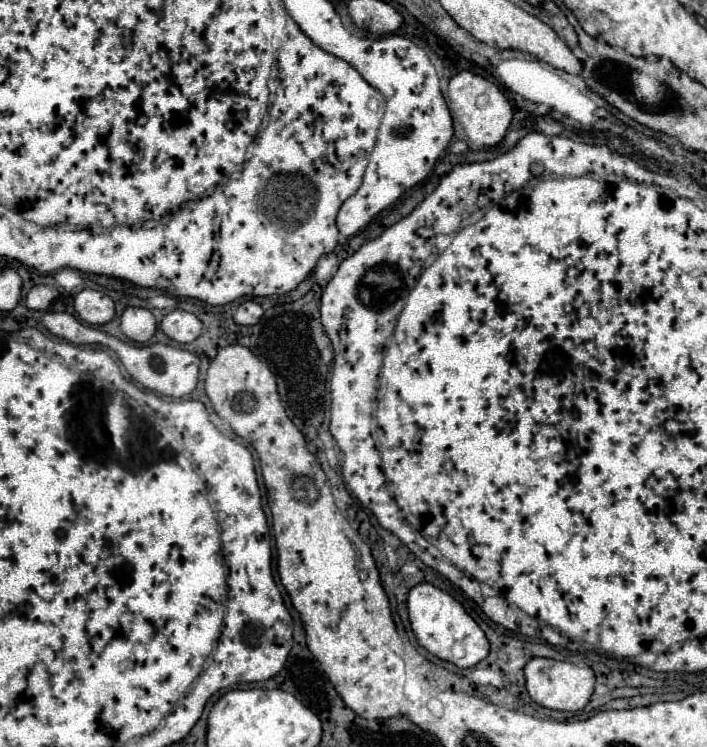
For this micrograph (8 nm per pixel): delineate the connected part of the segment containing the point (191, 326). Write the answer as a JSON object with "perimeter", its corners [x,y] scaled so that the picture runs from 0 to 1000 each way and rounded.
{"perimeter":[[[248,414],[231,424],[228,440],[248,459],[270,459],[284,448],[287,432],[273,419]]]}

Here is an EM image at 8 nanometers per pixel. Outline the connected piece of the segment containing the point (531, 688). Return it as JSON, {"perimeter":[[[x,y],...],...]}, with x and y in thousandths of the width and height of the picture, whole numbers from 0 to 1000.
{"perimeter":[[[751,882],[743,890],[743,920],[748,925],[748,933],[774,946],[774,949],[788,949],[788,952],[819,952],[825,949],[842,920],[842,901],[836,893],[822,893],[799,885],[779,885],[779,882]]]}

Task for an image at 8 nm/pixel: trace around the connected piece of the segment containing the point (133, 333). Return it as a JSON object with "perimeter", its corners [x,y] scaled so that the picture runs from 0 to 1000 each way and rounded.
{"perimeter":[[[180,411],[171,422],[171,443],[194,459],[205,459],[216,451],[222,440],[222,430],[214,422],[214,416],[199,411]]]}

